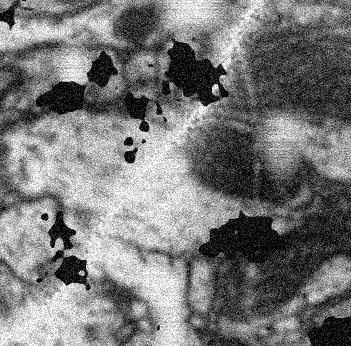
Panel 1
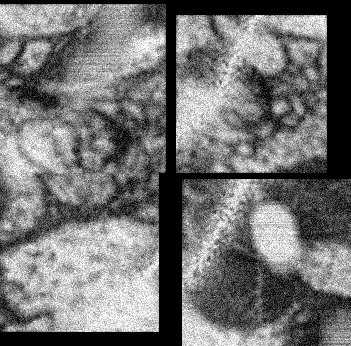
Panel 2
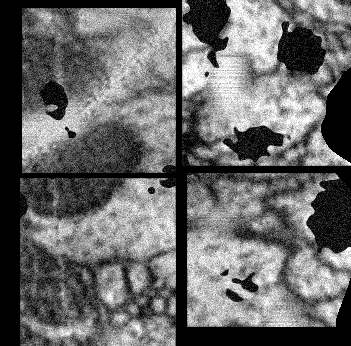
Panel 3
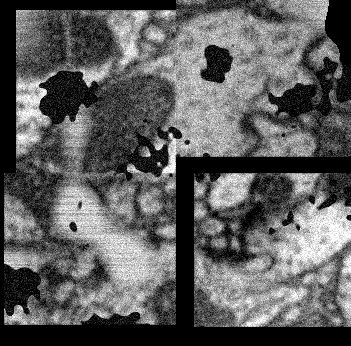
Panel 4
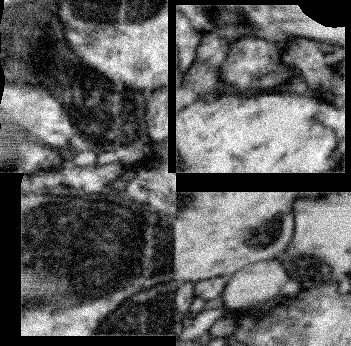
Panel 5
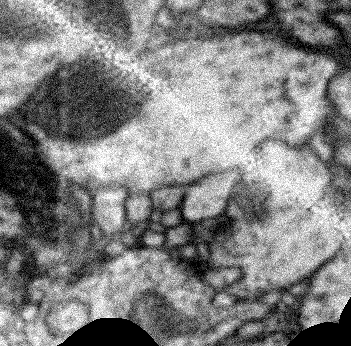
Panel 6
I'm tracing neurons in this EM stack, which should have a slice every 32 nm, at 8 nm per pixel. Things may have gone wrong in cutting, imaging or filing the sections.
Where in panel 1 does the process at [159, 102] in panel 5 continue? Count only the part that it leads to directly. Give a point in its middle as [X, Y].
[201, 291]

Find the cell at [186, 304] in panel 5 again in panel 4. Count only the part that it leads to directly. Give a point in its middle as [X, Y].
[150, 201]

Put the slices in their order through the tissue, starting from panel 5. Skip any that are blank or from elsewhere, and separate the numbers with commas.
5, 1, 2, 3, 6, 4

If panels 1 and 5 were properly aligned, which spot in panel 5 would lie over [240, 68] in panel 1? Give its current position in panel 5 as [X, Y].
[154, 233]

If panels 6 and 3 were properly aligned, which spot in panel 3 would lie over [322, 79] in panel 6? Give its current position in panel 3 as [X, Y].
[279, 263]

